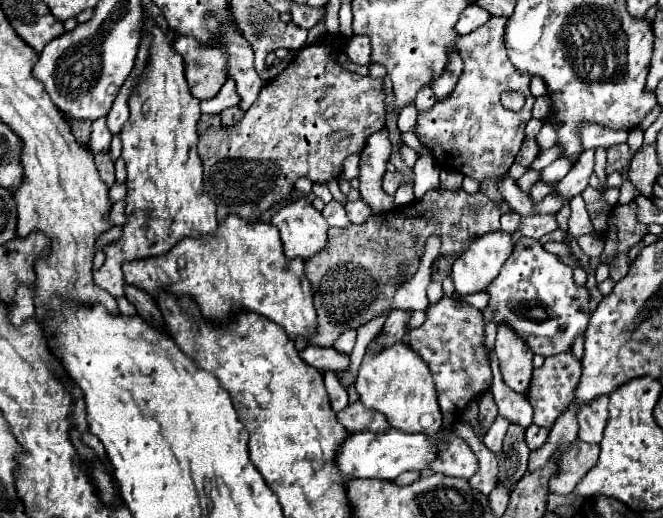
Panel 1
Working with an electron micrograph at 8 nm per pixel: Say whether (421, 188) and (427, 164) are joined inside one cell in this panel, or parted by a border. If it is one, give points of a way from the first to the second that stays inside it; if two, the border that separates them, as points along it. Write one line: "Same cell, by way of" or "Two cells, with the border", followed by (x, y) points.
Same cell, by way of (426, 176)

